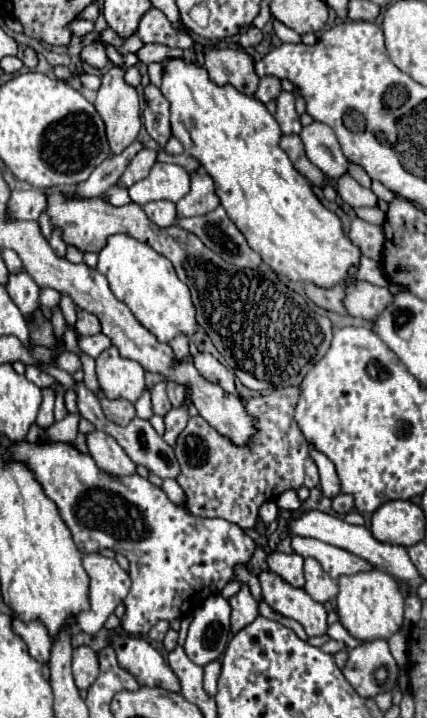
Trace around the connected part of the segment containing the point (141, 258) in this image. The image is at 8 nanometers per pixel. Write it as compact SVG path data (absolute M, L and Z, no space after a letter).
M113 234L107 238L107 244L99 252L97 270L107 278L115 298L127 304L133 316L151 334L155 334L159 342L169 342L179 332L187 332L187 336L195 334L197 320L189 288L177 278L173 264L165 256L157 254L151 246L127 234Z

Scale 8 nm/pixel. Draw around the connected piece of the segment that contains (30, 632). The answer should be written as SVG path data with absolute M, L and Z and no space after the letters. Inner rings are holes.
M13 618L13 630L25 640L25 644L29 646L29 654L37 662L41 662L41 664L49 662L53 640L49 638L47 628L43 628L43 624L39 624L39 620L33 620L31 624L23 624L21 620Z

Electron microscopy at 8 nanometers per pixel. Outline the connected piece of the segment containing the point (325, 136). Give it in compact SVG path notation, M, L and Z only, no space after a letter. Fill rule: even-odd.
M313 122L301 130L301 140L305 144L307 158L323 170L331 180L339 178L341 174L347 172L349 160L343 156L335 132L323 124L323 122Z

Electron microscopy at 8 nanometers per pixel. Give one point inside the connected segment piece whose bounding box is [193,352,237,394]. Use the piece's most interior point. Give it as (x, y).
(209, 367)

